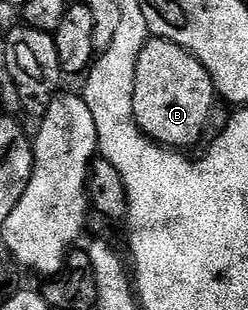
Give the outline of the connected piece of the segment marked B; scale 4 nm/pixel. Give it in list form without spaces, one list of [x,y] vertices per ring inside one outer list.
[[[154,37],[146,42],[134,70],[134,119],[149,139],[171,149],[186,149],[182,147],[201,144],[205,121],[215,104],[214,79],[208,69],[204,69],[204,65],[192,57],[192,53],[167,39]]]

